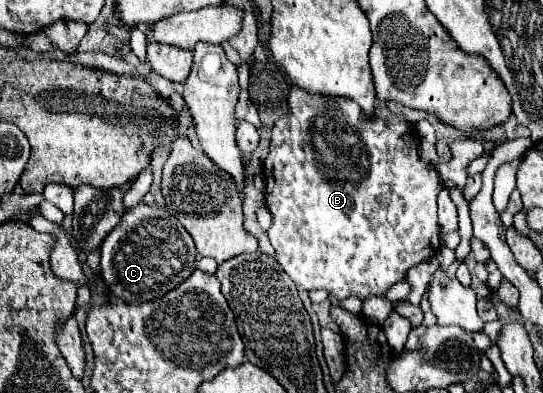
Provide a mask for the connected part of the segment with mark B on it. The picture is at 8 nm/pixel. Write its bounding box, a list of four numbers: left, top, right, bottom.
[264,87,444,301]

